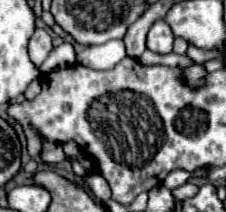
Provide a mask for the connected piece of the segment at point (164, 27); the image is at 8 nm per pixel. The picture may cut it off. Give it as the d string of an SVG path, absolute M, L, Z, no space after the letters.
M164 18L156 20L148 32L148 50L156 54L170 54L174 44L174 32Z

